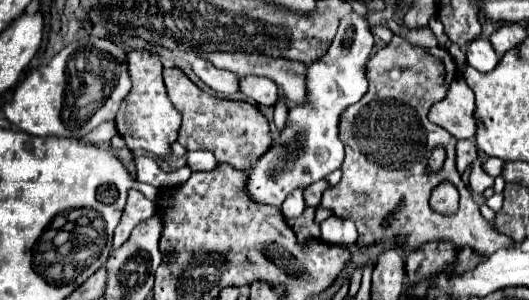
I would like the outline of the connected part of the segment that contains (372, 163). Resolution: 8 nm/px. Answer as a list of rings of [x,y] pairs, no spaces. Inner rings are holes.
[[[397,34],[389,46],[381,48],[369,60],[369,90],[357,104],[341,114],[339,134],[347,152],[341,166],[343,178],[333,190],[327,190],[321,200],[323,208],[357,224],[359,246],[369,246],[375,240],[391,238],[395,234],[409,236],[405,238],[405,252],[417,250],[427,240],[449,240],[457,246],[473,246],[485,254],[513,244],[511,238],[493,230],[481,216],[469,188],[461,182],[455,168],[457,140],[427,118],[429,108],[445,98],[455,74],[457,64],[445,48],[413,46]],[[437,144],[447,150],[445,168],[439,174],[427,174],[427,158]],[[441,182],[451,182],[459,190],[461,202],[453,216],[443,216],[429,206],[431,190]]]

